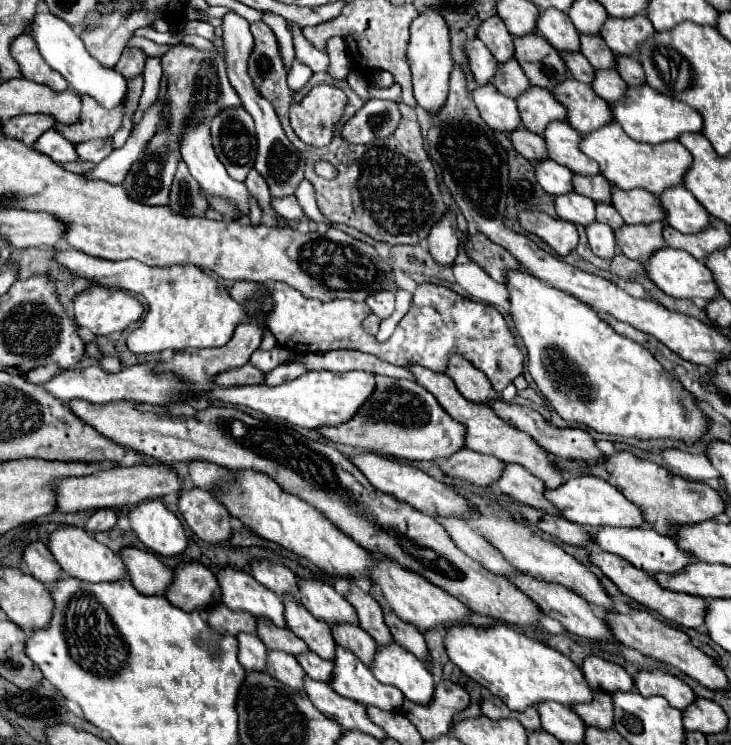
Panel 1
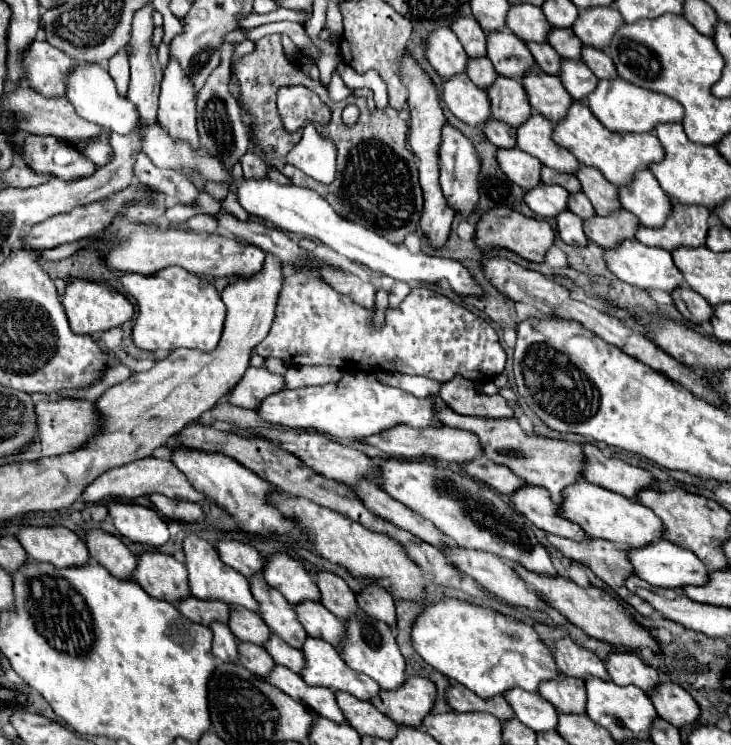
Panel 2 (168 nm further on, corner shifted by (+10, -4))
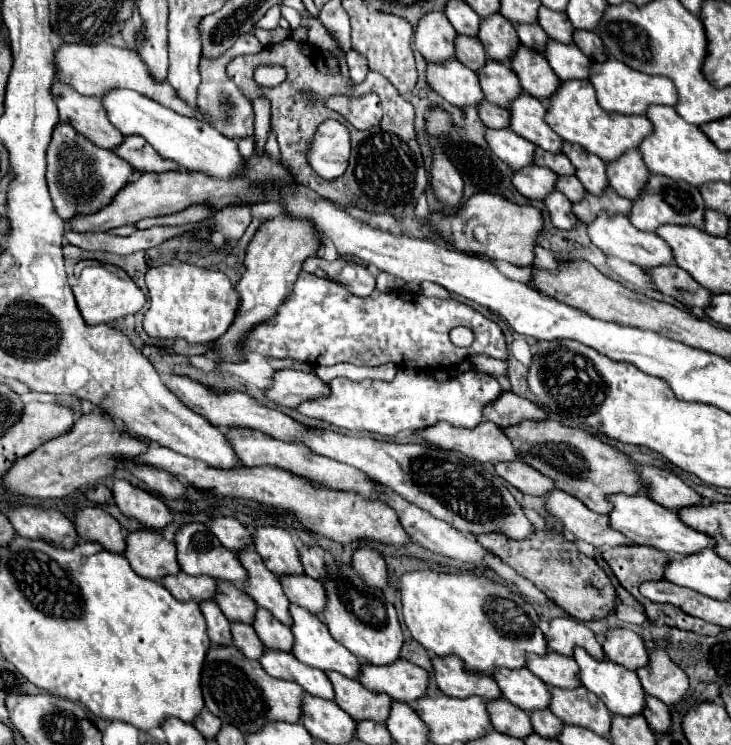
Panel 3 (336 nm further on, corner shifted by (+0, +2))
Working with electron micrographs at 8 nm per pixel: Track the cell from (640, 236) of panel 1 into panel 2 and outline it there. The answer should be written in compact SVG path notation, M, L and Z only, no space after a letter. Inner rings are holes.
M616 211L608 217L592 217L584 221L584 233L590 241L598 243L602 249L614 249L614 245L634 239L640 223L630 211ZM622 213L622 215L620 215Z

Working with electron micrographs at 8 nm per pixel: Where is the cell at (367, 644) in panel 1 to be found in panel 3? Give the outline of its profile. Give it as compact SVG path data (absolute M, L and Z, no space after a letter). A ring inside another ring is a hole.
M290 575L290 577L280 577L280 583L282 583L286 597L292 603L302 605L304 609L310 609L316 615L322 613L326 605L326 593L320 581L308 575Z

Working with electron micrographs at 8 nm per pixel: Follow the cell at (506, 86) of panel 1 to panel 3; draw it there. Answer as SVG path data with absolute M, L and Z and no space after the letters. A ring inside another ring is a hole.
M456 35L456 55L454 57L472 71L478 71L486 63L484 47L480 45L480 41L476 41L476 37Z

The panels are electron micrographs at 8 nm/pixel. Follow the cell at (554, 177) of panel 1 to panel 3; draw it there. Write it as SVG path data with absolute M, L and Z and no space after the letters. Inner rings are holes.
M486 129L486 141L490 149L510 167L510 169L522 169L532 163L534 159L534 149L530 141L524 137L512 133L510 129Z

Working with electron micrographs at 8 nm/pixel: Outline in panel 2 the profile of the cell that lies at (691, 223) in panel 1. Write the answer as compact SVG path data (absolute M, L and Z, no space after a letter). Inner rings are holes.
M650 171L636 173L630 185L620 187L620 203L646 227L662 227L670 211L674 211L672 199L662 191Z

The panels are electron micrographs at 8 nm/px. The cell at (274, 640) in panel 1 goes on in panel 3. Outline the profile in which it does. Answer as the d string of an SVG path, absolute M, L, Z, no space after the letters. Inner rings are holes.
M216 581L216 605L220 611L228 617L228 621L242 621L242 623L252 623L254 621L254 611L256 603L252 597L248 597L240 587L224 581Z

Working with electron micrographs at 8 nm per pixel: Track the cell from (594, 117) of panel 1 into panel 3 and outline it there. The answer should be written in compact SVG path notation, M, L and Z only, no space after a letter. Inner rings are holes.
M520 45L510 59L510 67L520 79L522 91L536 99L548 99L558 89L558 77L550 69L546 57L534 49Z

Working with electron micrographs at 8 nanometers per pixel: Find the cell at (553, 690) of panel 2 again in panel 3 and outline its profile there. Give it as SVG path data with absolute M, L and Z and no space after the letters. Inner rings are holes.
M548 651L544 657L536 657L532 653L532 657L528 657L526 667L550 687L560 687L560 689L580 687L578 665L572 657L564 657L552 651Z

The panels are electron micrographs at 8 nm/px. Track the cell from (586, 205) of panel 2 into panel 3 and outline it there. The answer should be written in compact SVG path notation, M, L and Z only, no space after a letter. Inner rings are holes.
M558 175L556 179L556 187L560 189L560 193L564 193L572 203L580 201L586 193L586 189L582 189L580 181L574 175Z

